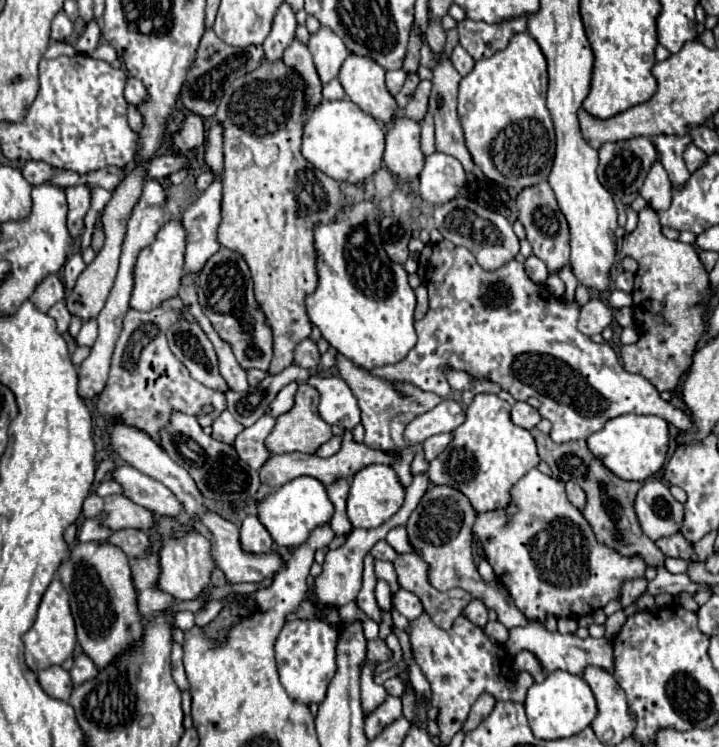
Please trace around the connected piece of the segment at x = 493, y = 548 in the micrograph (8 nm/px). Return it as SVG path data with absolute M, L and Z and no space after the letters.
M532 468L526 476L516 482L512 494L514 504L518 506L514 518L508 520L504 510L480 514L474 522L474 534L482 538L486 560L492 564L498 582L506 586L516 608L528 620L538 620L544 624L548 616L568 618L572 614L572 618L580 618L584 614L592 614L598 608L604 608L612 598L620 594L622 580L634 580L644 576L646 564L642 558L616 554L616 550L598 542L594 530L588 526L582 512L572 506L572 502L568 502L562 480L546 476L538 468Z

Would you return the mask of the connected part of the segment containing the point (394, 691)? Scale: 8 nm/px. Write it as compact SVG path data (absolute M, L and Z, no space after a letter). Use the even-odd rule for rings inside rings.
M398 676L388 678L388 680L384 682L384 688L386 688L386 692L392 694L392 696L402 696L402 692L404 692L404 684L402 684L402 680L400 680Z

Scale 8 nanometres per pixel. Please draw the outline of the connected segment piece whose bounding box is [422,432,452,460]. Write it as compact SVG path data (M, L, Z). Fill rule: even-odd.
M436 434L432 438L428 438L422 448L424 448L424 454L426 454L426 460L434 460L448 444L452 442L452 434Z

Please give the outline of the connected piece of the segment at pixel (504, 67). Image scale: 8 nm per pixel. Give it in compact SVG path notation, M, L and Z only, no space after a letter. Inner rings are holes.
M528 32L516 34L510 40L510 44L504 50L496 52L492 58L478 60L474 64L474 70L466 78L462 78L458 94L458 116L464 128L466 146L476 166L490 180L522 190L548 178L554 160L554 126L550 120L550 112L546 108L546 90L548 90L546 58L538 42Z

